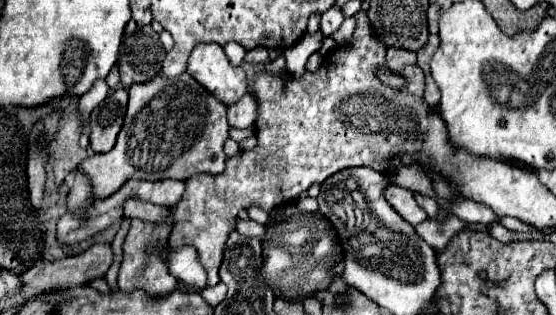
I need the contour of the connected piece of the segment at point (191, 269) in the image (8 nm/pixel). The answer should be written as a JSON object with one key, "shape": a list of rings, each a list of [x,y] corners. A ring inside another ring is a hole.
{"shape":[[[169,241],[163,245],[149,243],[145,247],[147,255],[159,255],[165,263],[169,273],[177,279],[177,283],[183,283],[187,287],[195,287],[197,291],[203,291],[207,287],[207,273],[199,263],[199,253],[191,245],[171,247]]]}

